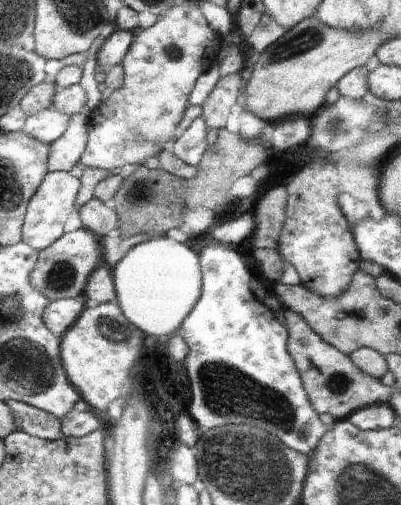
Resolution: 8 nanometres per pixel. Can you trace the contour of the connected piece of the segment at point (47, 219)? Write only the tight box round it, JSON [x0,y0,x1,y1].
[22,171,80,251]

